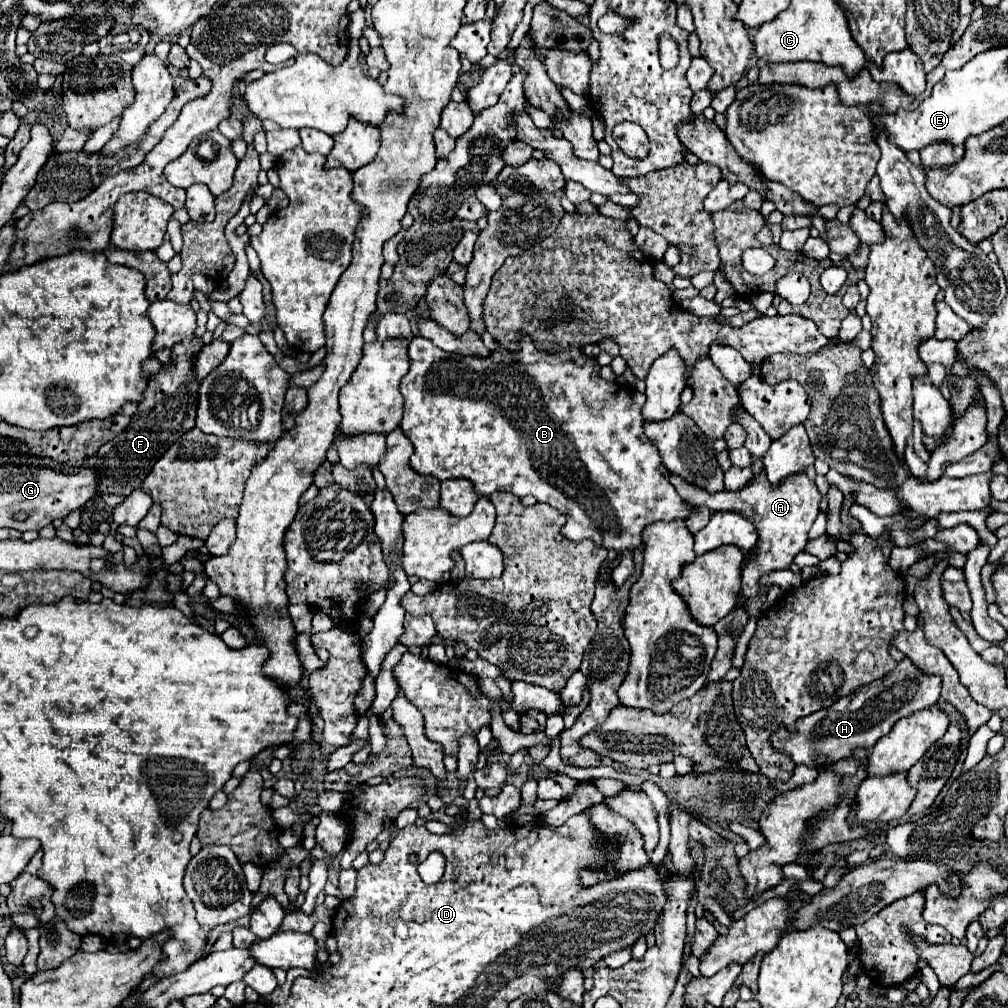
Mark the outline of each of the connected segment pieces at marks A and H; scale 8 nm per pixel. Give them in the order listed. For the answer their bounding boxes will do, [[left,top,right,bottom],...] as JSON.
[[669,473,821,599],[769,657,941,767]]

